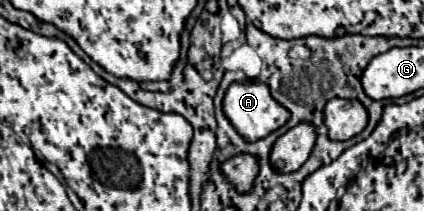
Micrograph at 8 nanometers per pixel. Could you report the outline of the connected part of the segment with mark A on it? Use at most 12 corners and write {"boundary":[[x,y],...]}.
{"boundary":[[267,84],[229,86],[223,110],[245,140],[289,120]]}

